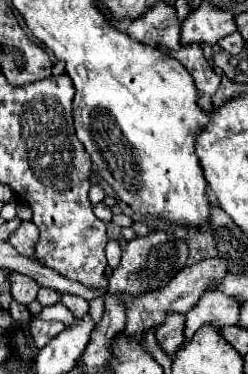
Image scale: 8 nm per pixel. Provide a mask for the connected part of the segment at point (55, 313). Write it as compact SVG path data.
M59 302L59 304L53 304L53 306L47 306L47 308L41 308L41 312L35 314L33 318L39 318L39 320L59 320L59 322L63 322L65 326L67 326L71 320L75 320L73 314L71 314L61 302Z

